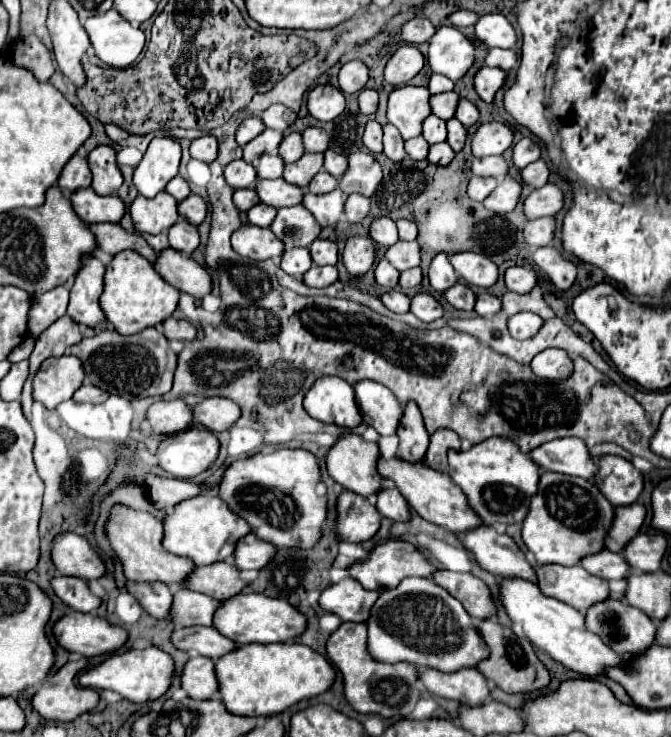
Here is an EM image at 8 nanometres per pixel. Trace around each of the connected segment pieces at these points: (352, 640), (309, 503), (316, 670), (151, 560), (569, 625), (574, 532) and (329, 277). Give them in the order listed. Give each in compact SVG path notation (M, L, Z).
M342 622L326 642L326 652L332 664L340 670L344 680L344 696L350 706L360 714L378 714L382 718L408 718L414 704L420 698L422 686L418 684L418 672L412 664L374 662L366 652L366 626L354 622Z
M278 448L232 462L218 484L218 498L246 520L252 534L260 536L260 540L268 540L276 546L310 548L320 538L320 526L326 518L326 498L316 496L318 482L318 462L312 452L302 448Z
M246 644L220 656L214 664L224 706L240 716L272 716L300 700L326 692L334 680L330 662L302 644Z
M116 504L110 510L108 522L106 522L106 538L118 558L118 562L124 568L124 576L132 582L164 582L164 584L182 584L186 580L186 576L192 572L194 564L188 558L182 556L174 556L168 554L162 544L162 522L152 516L150 512L142 512L142 510L134 510L126 504Z
M500 580L500 602L510 616L512 622L520 624L524 634L530 636L530 642L548 652L556 662L564 664L566 668L580 672L582 676L598 676L606 666L616 666L622 662L622 658L612 652L596 634L588 632L584 628L584 616L576 612L572 606L548 598L540 592L540 588L528 580Z
M544 472L538 482L538 492L532 496L528 514L522 522L522 540L536 556L538 564L576 566L582 556L604 548L604 536L610 528L612 516L614 506L590 480Z
M312 266L304 274L304 284L310 288L324 288L330 286L332 282L338 280L338 270L336 266Z

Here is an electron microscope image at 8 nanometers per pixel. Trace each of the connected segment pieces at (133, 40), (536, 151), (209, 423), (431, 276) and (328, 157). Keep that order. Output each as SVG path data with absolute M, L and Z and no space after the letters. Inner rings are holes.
M114 8L102 16L88 18L84 24L96 56L112 66L130 66L144 48L144 32L126 22Z
M522 138L512 148L512 164L516 168L524 168L524 166L536 162L536 158L540 158L540 148L530 138Z
M208 398L192 406L192 416L196 424L202 424L212 432L222 432L240 418L240 408L228 398Z
M438 254L432 260L432 264L428 268L428 280L430 280L430 286L438 292L444 292L446 288L450 288L452 284L458 282L458 274L454 272L446 254Z
M326 150L324 152L324 170L330 172L332 176L340 178L340 174L346 170L346 156L336 154L332 150Z

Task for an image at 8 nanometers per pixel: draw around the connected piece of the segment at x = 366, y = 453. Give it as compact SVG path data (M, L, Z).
M344 432L338 436L338 440L326 452L326 470L346 490L356 492L360 496L370 496L382 488L382 476L376 470L378 454L380 452L378 452L376 442L366 442L362 436L358 436L354 432Z

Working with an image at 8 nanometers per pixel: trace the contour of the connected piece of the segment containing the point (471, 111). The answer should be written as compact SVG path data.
M460 98L460 104L456 106L456 114L454 114L464 126L470 126L470 124L476 124L478 122L478 108L466 100L466 98Z

